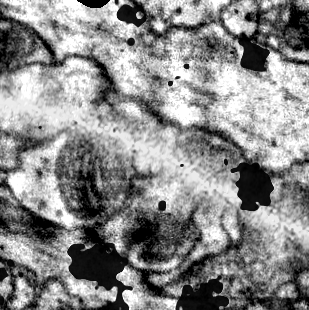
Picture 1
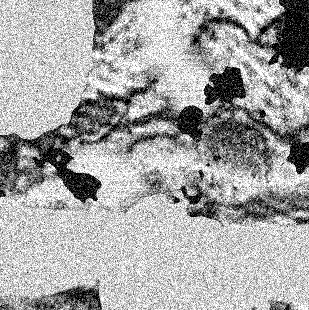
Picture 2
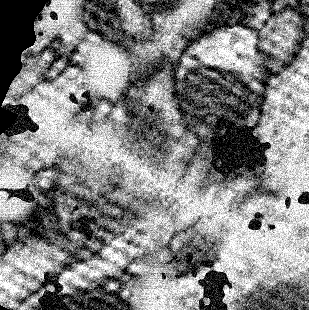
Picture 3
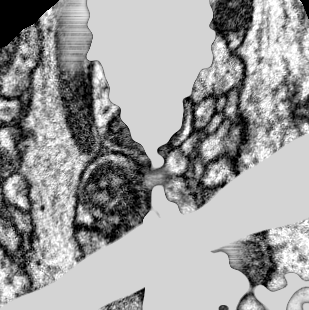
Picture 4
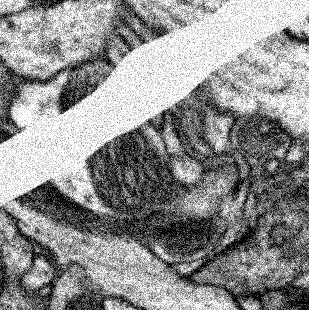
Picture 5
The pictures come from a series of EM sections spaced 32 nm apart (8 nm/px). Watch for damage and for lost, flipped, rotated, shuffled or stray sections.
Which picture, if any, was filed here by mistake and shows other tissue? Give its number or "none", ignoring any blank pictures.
none

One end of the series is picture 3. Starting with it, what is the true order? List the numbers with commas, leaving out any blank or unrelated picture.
3, 2, 1, 5, 4

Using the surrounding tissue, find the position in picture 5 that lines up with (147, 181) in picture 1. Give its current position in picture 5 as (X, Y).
(184, 190)

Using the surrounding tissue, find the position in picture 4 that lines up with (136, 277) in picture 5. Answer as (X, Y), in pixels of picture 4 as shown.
(52, 183)

